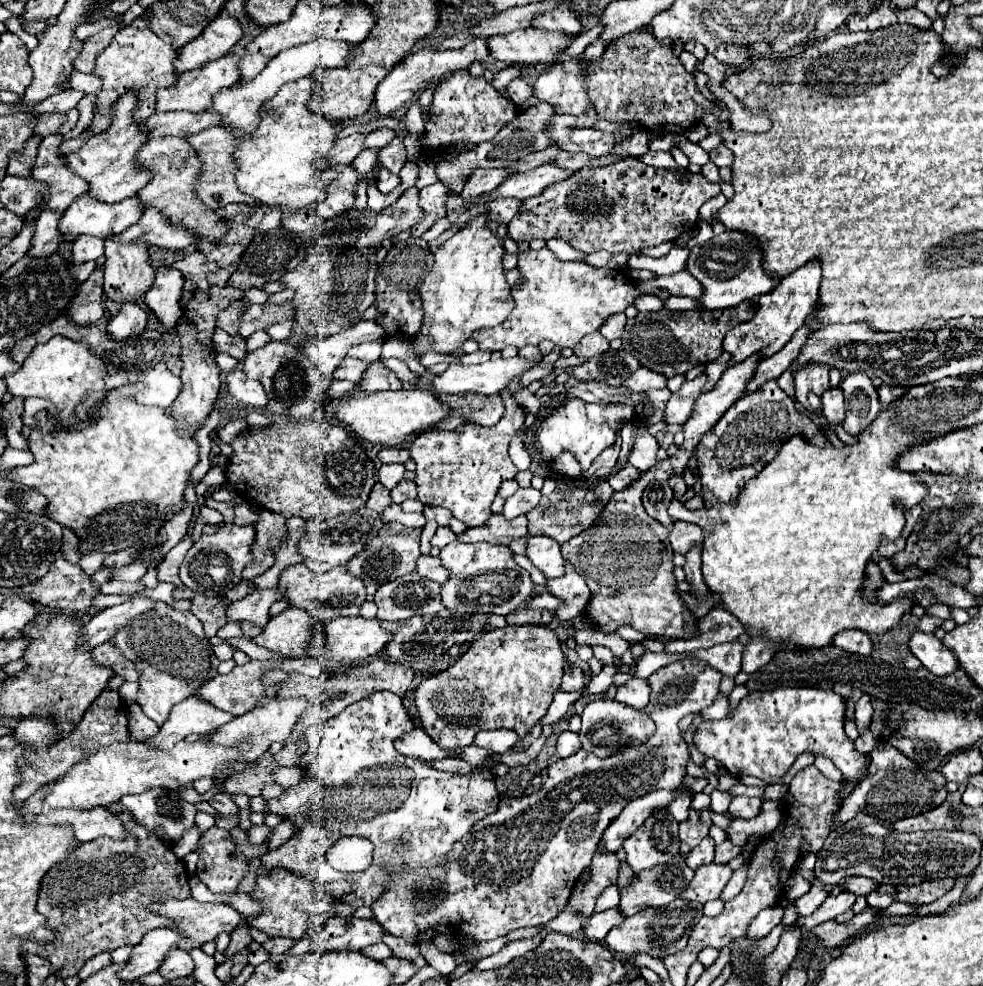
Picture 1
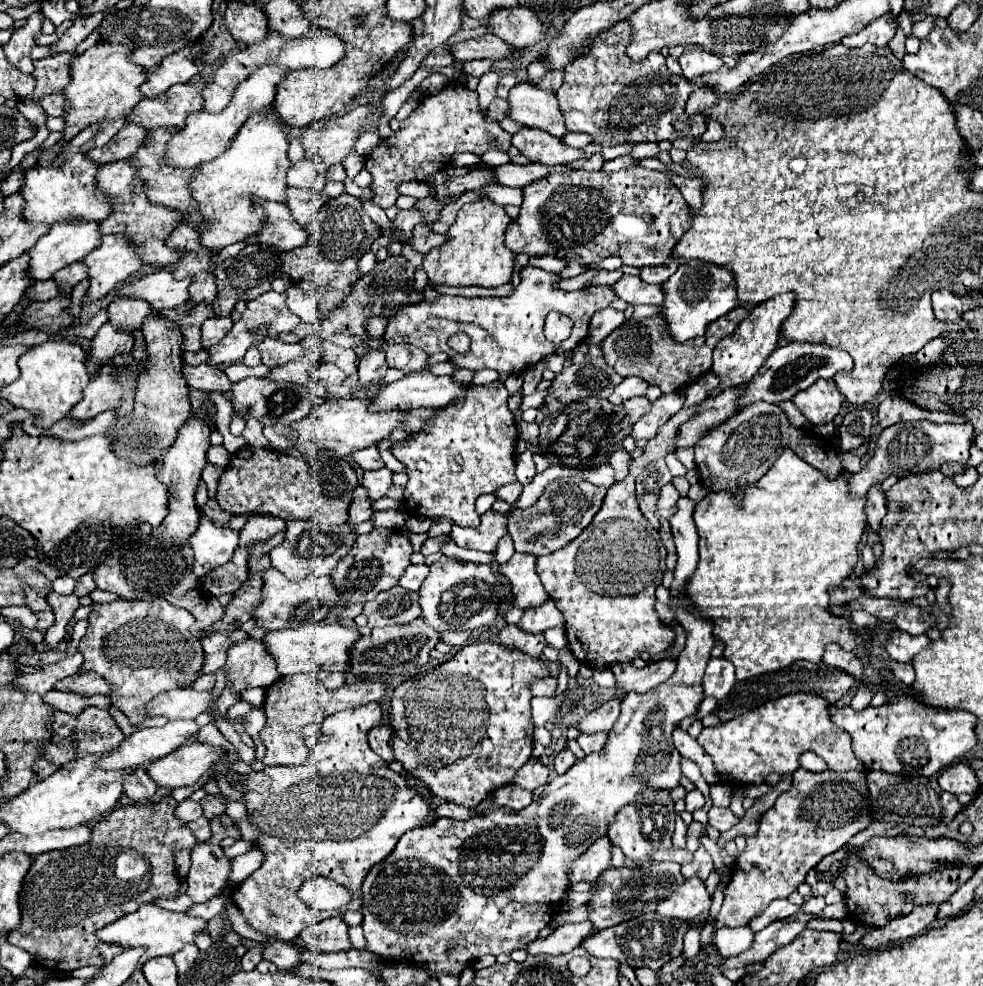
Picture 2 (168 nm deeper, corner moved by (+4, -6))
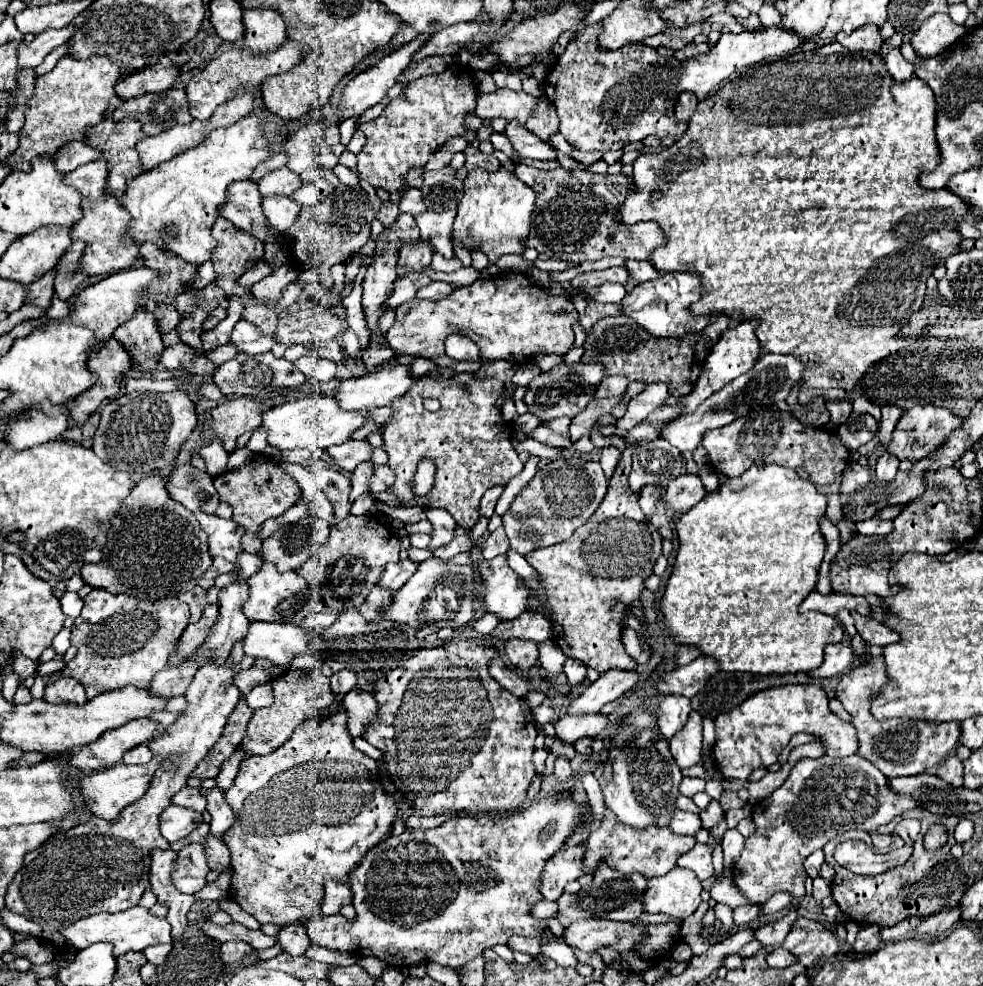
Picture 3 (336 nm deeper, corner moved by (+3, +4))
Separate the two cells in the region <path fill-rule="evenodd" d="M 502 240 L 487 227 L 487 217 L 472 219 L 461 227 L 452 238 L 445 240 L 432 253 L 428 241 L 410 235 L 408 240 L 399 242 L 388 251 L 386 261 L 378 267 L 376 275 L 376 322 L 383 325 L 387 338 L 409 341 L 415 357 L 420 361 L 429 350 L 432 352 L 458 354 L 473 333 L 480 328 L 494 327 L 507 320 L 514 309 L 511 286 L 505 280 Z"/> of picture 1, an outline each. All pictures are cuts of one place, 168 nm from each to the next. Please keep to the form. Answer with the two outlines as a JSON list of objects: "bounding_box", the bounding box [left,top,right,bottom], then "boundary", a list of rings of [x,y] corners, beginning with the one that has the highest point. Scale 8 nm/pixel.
[{"bounding_box":[409,217,515,361],"boundary":[[[487,217],[472,219],[435,250],[434,267],[424,277],[419,289],[421,311],[423,311],[421,326],[409,337],[409,343],[418,361],[429,350],[445,355],[458,354],[460,346],[473,337],[476,330],[497,326],[508,319],[515,303],[511,296],[511,286],[505,280],[505,267],[502,261],[504,253],[502,240],[487,227]]]},{"bounding_box":[376,235,434,341],"boundary":[[[410,235],[408,240],[399,242],[388,251],[386,261],[378,267],[376,275],[376,322],[383,325],[387,338],[409,341],[409,337],[421,326],[420,286],[424,277],[434,267],[434,254],[428,247],[428,241]]]}]

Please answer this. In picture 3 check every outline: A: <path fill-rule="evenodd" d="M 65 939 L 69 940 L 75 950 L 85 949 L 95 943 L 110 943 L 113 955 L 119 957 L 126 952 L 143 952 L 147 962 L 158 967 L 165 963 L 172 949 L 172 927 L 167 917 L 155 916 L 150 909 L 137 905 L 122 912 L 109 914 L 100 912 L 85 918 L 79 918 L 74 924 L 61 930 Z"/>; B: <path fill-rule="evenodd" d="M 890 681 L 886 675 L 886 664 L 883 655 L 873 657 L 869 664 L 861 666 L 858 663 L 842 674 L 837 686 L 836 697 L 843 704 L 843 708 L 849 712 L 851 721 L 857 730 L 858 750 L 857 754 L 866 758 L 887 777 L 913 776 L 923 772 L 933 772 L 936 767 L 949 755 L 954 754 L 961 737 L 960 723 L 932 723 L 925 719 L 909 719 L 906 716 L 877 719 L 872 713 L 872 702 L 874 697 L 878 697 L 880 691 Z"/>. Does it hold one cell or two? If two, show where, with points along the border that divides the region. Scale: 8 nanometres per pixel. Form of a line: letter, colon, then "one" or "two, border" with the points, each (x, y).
A: two, border (171, 943), (165, 942), (148, 945), (143, 951)
B: one

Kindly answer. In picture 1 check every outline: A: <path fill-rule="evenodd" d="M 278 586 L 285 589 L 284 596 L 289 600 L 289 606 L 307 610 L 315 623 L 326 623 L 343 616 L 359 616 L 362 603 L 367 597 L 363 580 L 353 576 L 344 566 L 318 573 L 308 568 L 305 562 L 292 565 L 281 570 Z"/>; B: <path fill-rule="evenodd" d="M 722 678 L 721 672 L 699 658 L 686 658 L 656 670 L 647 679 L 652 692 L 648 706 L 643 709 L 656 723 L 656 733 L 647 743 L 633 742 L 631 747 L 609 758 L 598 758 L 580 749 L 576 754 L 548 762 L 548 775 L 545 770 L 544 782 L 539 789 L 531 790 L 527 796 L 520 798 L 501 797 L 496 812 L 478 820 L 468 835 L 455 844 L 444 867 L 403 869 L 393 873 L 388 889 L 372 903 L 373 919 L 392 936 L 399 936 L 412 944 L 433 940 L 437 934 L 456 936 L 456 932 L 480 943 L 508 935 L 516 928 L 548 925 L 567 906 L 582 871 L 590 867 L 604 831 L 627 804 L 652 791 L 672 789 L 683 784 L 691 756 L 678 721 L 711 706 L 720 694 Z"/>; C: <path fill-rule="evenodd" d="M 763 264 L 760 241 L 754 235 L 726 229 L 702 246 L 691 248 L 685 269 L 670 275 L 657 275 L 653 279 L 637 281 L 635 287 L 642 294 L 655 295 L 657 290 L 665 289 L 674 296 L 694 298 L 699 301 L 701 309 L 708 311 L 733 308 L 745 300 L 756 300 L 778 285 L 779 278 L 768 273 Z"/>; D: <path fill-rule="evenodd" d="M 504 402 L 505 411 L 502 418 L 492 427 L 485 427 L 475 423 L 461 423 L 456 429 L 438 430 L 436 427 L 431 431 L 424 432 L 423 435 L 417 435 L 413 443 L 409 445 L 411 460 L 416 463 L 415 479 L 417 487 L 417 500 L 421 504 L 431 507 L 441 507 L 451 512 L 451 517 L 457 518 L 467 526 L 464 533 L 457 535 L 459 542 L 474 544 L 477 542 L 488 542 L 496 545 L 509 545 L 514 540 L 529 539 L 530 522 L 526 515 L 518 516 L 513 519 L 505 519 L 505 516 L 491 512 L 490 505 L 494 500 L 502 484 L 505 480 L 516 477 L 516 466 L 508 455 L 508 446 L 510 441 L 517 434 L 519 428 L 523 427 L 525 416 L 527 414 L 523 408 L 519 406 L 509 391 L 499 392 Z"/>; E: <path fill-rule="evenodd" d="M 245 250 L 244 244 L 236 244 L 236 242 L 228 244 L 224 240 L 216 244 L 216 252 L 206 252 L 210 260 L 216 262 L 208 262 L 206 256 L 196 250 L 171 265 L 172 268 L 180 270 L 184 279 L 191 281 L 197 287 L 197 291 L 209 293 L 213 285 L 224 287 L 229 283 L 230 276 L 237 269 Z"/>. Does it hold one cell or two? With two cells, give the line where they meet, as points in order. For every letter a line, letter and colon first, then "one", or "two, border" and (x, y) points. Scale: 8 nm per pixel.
A: one
B: one
C: two, border (686, 268), (703, 288), (703, 294), (699, 300)
D: two, border (493, 513), (483, 524), (467, 527)
E: two, border (216, 261), (219, 267), (206, 278), (213, 284)

